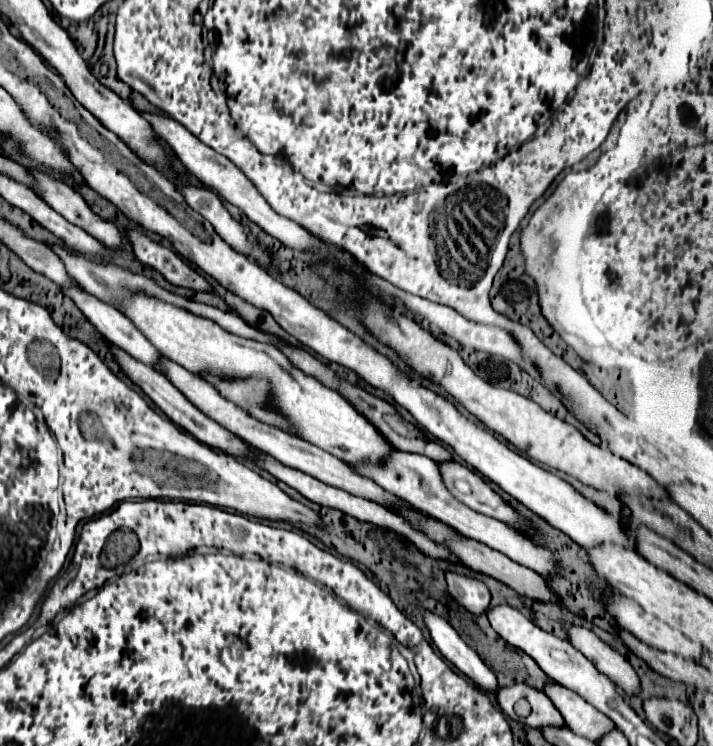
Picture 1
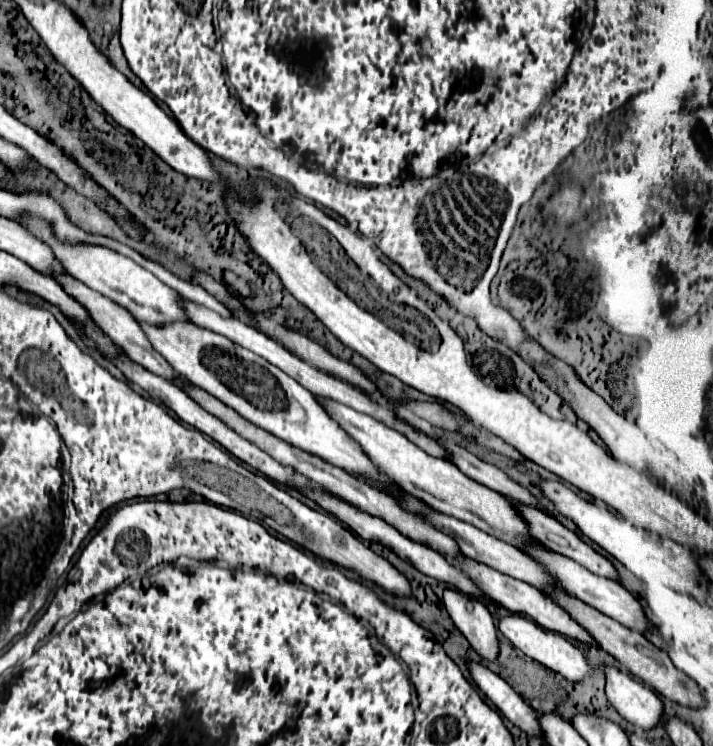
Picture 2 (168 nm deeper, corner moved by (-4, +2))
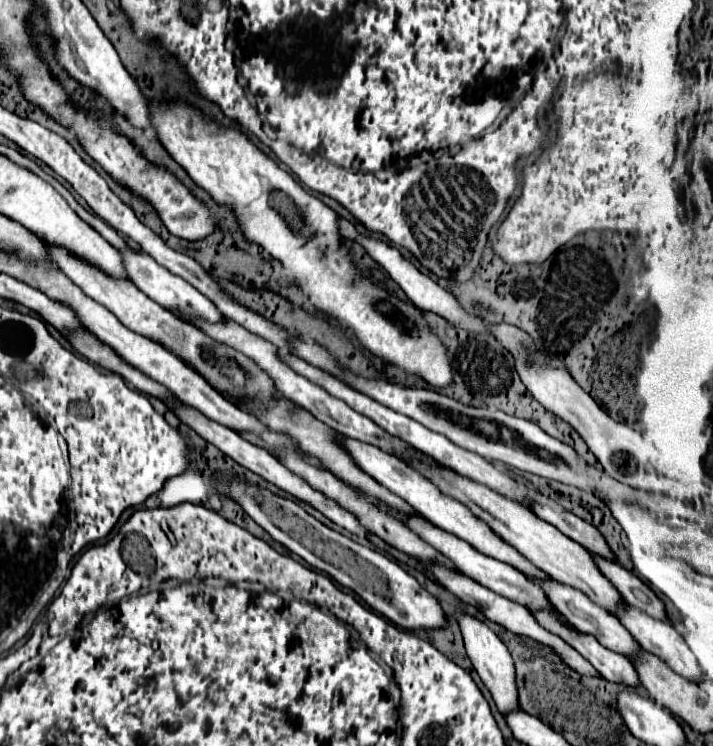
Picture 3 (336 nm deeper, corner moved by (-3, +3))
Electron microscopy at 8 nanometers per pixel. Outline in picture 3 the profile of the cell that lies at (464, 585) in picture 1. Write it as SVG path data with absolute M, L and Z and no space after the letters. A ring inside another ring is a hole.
M467 613L459 615L459 625L461 625L461 631L463 631L467 657L471 659L475 671L479 673L481 681L489 689L499 713L509 715L511 711L519 709L519 697L517 697L517 685L515 685L515 665L513 665L513 659L511 659L507 647L503 645L503 641L485 623L477 621L475 617L471 617Z

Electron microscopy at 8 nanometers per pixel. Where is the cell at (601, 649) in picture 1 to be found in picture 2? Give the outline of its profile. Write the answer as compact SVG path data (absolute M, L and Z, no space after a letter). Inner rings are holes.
M610 664L602 670L606 674L606 696L620 716L642 730L654 728L662 716L662 702L654 690Z

